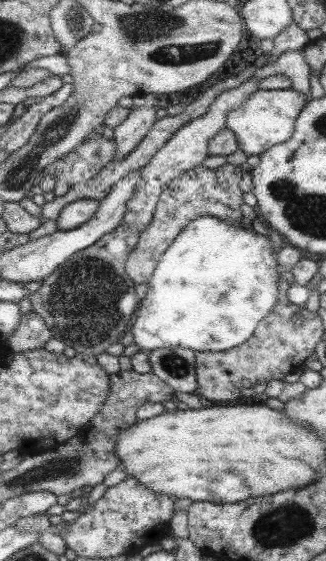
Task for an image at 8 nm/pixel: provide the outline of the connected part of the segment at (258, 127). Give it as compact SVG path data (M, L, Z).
M292 88L279 90L260 89L253 93L248 101L240 109L229 112L227 127L235 133L239 143L239 150L244 154L261 155L271 149L274 145L291 139L296 127L296 120L300 113L307 107L303 95Z

